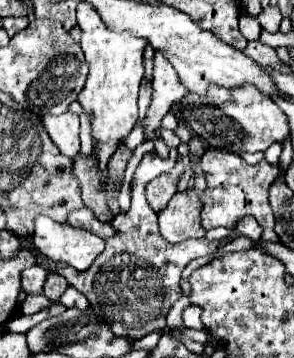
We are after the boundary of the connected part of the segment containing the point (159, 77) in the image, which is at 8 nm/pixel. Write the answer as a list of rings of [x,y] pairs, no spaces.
[[[155,52],[155,68],[153,68],[153,100],[147,108],[145,118],[141,120],[145,142],[157,142],[157,130],[161,126],[163,116],[171,110],[175,102],[179,102],[187,88],[179,82],[179,76],[175,74],[175,68],[167,62],[167,58],[161,52]]]

